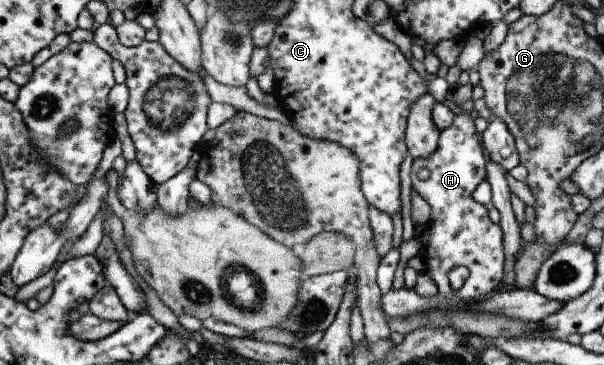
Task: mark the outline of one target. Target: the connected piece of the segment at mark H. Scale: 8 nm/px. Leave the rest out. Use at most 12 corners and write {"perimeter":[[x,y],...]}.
{"perimeter":[[468,111],[413,161],[412,188],[431,206],[427,270],[451,298],[500,288],[503,229],[473,191],[487,154]]}

